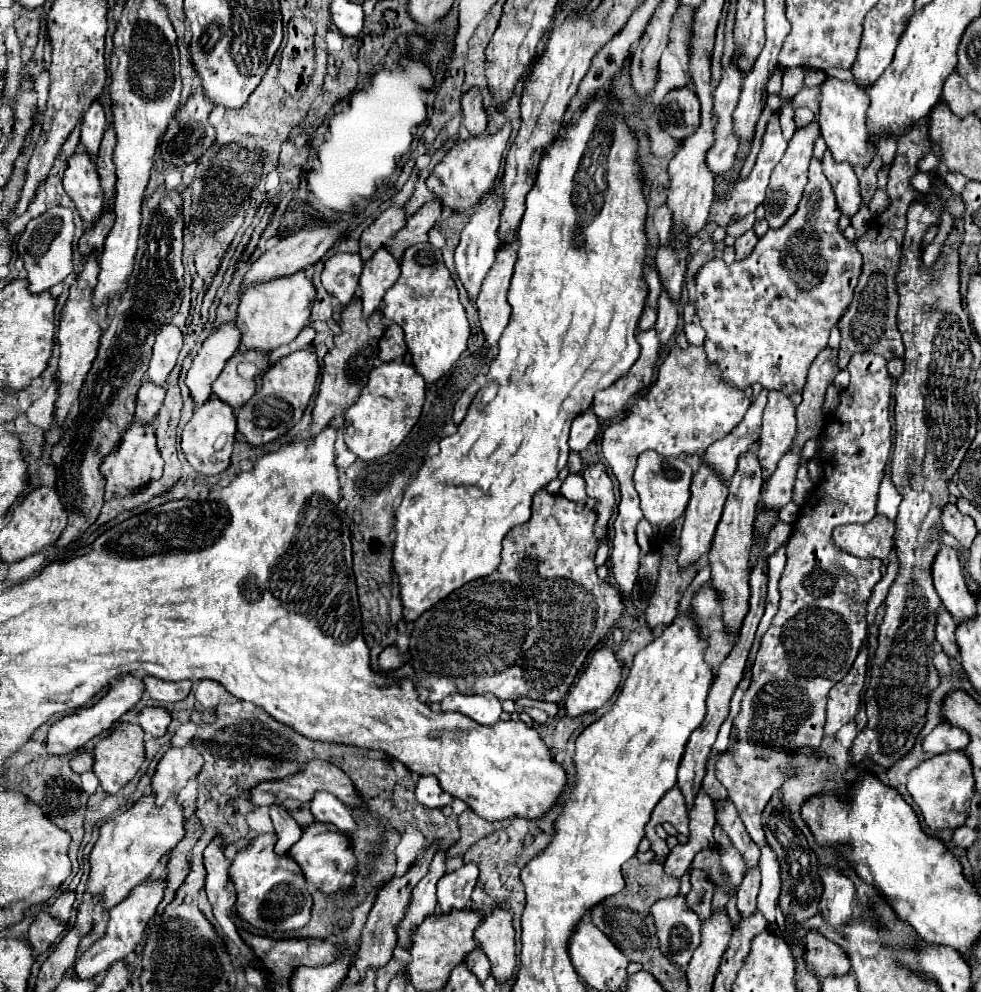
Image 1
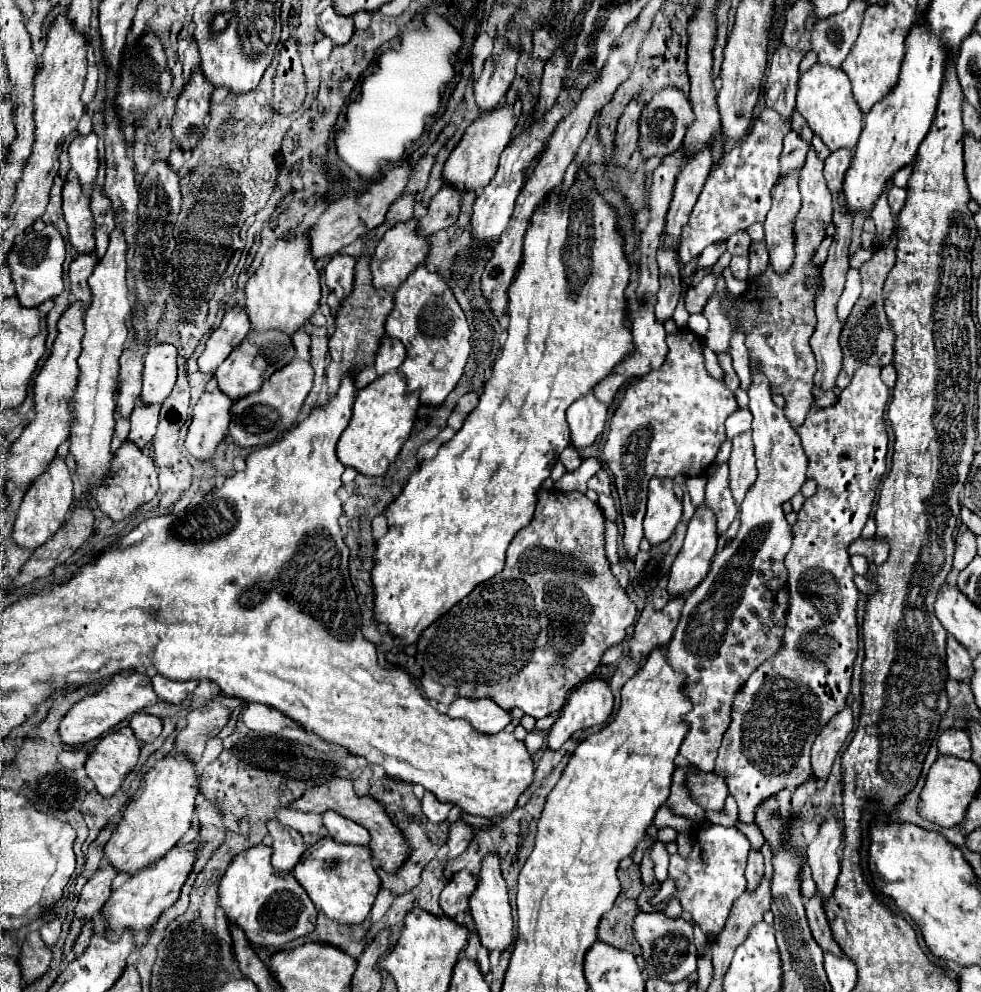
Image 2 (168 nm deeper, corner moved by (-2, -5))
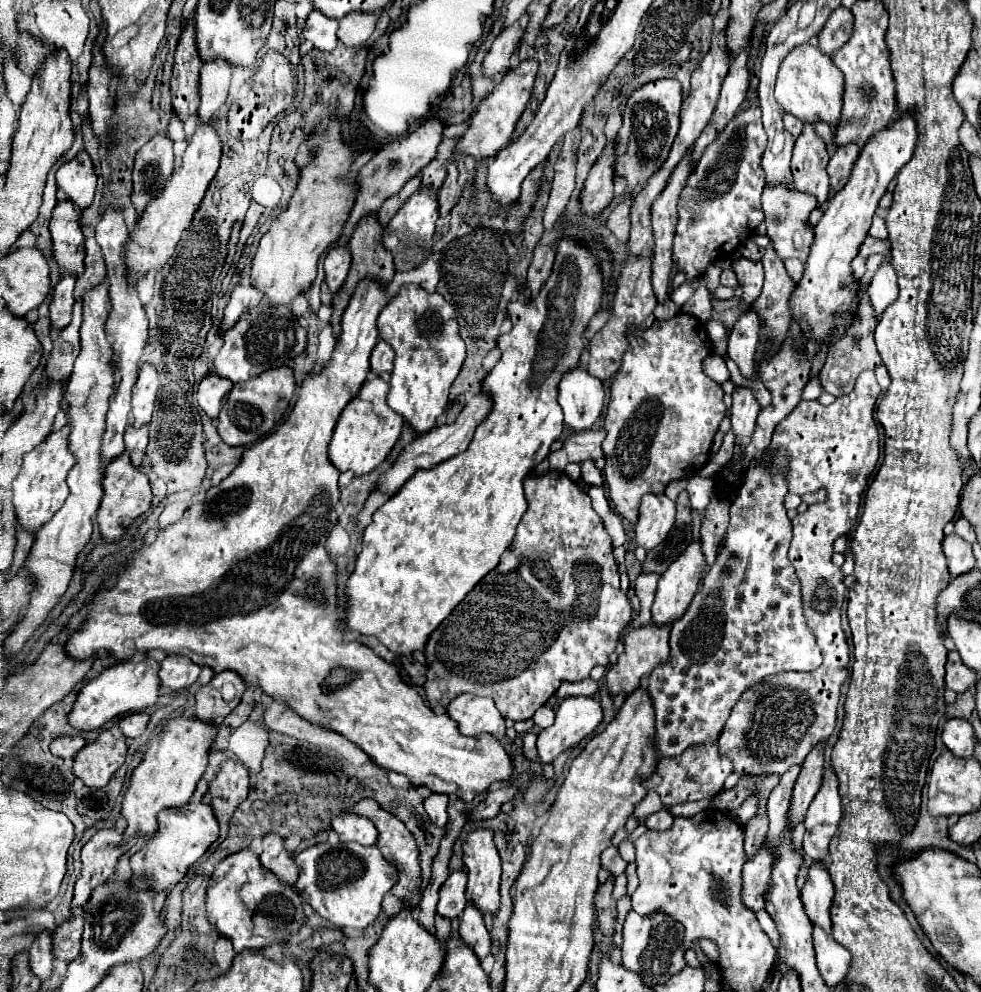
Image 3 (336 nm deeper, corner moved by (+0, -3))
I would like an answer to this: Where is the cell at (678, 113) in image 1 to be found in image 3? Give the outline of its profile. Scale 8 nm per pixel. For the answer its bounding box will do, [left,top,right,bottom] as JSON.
[616,79,682,191]

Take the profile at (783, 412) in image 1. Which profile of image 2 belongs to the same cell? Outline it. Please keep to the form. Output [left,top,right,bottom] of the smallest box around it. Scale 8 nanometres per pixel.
[668,361,808,771]

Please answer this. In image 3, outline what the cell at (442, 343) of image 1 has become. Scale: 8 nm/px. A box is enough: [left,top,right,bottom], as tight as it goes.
[378,285,466,433]

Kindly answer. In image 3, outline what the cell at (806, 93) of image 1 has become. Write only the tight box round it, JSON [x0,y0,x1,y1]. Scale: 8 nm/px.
[674,107,766,279]

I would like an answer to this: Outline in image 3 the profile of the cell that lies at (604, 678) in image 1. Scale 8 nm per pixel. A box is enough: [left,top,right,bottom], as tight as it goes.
[538,697,602,763]

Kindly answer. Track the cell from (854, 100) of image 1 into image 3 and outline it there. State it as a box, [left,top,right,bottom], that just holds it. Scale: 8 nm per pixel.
[776,45,844,129]

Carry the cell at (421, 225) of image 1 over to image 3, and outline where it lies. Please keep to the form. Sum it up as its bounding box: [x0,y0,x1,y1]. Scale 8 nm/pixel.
[438,163,462,217]

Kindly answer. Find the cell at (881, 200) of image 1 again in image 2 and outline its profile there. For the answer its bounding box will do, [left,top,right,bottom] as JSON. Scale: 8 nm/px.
[888,187,906,215]

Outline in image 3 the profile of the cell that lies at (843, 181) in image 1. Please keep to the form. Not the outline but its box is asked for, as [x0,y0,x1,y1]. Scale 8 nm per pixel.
[828,143,860,193]

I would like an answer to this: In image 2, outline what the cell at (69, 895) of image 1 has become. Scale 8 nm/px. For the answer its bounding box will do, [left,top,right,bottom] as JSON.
[40,919,62,949]

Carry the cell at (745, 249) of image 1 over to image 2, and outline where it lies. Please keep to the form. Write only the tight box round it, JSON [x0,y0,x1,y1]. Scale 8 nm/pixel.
[730,257,748,279]

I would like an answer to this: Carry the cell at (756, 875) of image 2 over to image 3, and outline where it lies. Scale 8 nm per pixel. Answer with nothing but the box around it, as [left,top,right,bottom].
[744,815,768,859]

